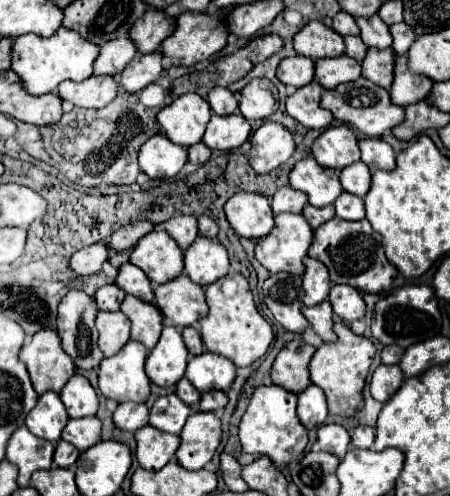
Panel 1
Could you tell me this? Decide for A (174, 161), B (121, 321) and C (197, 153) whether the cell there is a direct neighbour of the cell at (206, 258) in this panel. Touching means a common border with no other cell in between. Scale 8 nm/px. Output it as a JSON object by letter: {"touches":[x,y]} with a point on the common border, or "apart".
{"A":"apart","B":"apart","C":"apart"}

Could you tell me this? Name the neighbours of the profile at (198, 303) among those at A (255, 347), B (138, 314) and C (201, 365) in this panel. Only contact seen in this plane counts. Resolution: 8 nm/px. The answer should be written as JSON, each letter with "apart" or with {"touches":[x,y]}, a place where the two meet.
{"A":{"touches":[207,306]},"B":{"touches":[161,313]},"C":"apart"}

